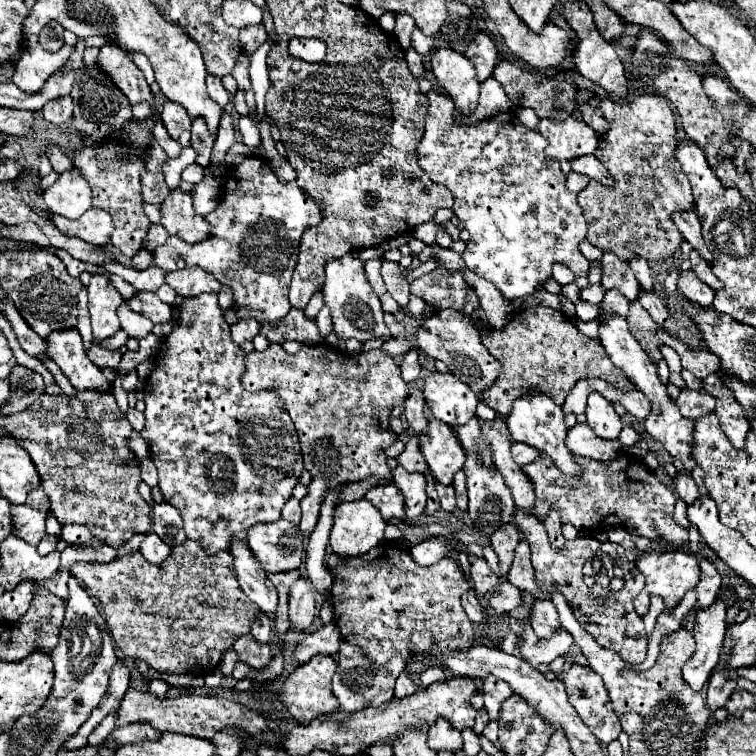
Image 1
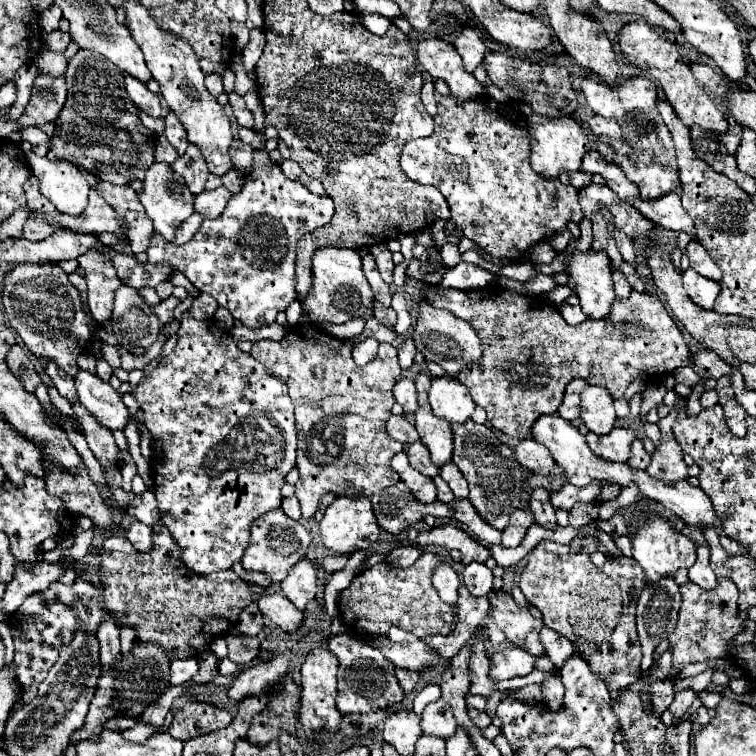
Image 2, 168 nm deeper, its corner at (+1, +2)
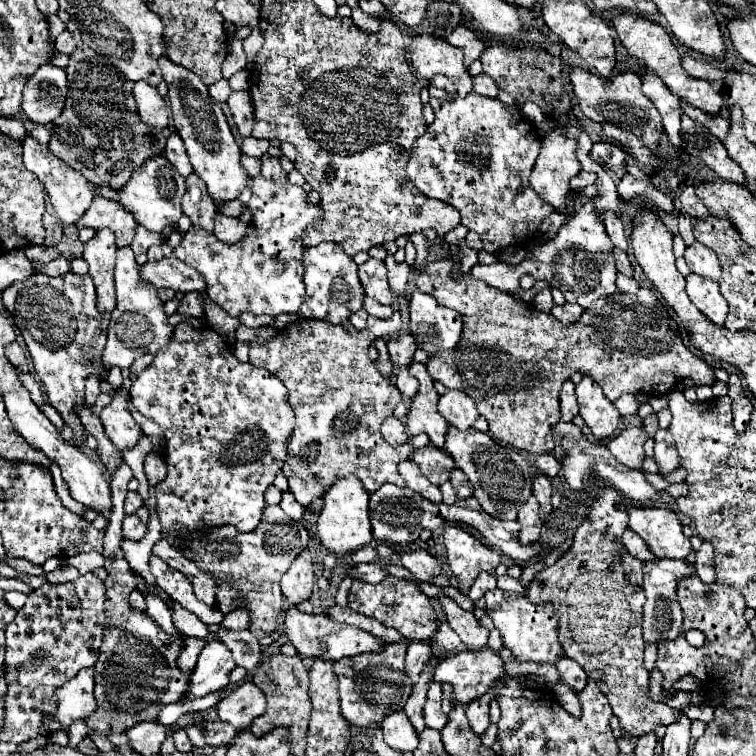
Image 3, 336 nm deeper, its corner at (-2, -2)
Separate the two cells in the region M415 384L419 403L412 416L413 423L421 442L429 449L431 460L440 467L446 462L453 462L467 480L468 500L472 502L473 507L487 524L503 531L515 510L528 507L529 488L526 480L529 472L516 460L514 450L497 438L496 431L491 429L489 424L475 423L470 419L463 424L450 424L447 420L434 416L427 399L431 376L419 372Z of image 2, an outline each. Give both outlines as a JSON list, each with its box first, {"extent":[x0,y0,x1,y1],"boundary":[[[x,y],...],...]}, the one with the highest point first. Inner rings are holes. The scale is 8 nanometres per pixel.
[{"extent":[413,372,453,467],"boundary":[[[419,372],[415,378],[417,394],[419,394],[418,407],[415,410],[413,423],[419,433],[420,440],[429,449],[431,460],[440,467],[451,462],[453,435],[450,423],[443,418],[433,415],[427,394],[431,386],[431,376]]]},{"extent":[450,419,529,531],"boundary":[[[469,419],[463,424],[450,426],[453,435],[451,462],[467,480],[468,500],[487,524],[503,531],[515,510],[528,507],[529,488],[526,480],[529,472],[516,460],[514,450],[497,438],[496,431],[489,424],[475,423]]]}]

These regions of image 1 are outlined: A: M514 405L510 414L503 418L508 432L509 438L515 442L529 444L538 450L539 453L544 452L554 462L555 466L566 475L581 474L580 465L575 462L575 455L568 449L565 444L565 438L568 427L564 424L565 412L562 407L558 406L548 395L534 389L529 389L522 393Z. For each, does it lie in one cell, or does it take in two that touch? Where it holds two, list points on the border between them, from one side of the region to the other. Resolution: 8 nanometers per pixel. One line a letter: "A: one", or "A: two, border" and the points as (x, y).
A: one

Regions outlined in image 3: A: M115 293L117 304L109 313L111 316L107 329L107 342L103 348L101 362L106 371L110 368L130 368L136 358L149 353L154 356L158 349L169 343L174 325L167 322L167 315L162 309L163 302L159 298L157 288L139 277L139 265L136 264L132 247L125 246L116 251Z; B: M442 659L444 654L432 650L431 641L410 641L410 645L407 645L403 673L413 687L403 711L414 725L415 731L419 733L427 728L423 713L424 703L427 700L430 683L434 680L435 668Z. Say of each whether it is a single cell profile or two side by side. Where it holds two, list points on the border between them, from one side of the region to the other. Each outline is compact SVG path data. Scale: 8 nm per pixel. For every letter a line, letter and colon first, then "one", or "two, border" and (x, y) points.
A: one
B: two, border (432, 650), (427, 662), (419, 673), (418, 679), (413, 685)

